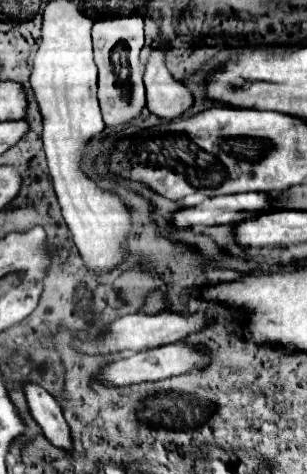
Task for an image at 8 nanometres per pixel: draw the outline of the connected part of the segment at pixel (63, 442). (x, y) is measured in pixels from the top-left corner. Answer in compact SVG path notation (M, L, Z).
M24 385L24 391L30 405L30 413L42 427L46 439L54 447L70 453L74 439L70 439L70 427L62 415L62 409L54 401L54 397L38 385Z

